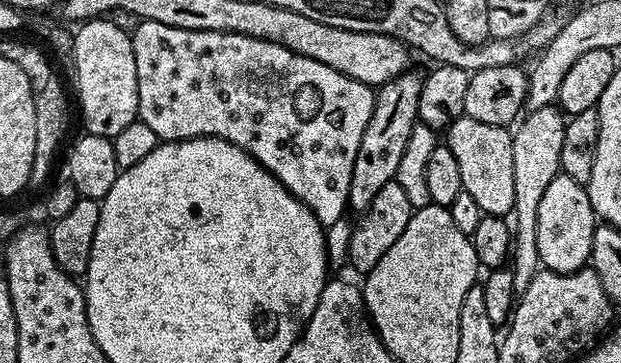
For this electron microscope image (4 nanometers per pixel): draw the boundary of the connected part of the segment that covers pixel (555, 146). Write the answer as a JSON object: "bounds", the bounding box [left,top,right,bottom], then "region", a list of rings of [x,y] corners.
{"bounds":[510,105,565,296],"region":[[[555,105],[538,108],[523,115],[512,136],[514,208],[511,217],[516,218],[516,222],[514,221],[514,237],[510,247],[510,269],[514,276],[514,292],[518,296],[530,288],[530,280],[534,280],[534,276],[542,269],[538,256],[538,203],[542,201],[546,188],[550,188],[550,180],[554,180],[560,173],[565,121],[565,115]]]}

